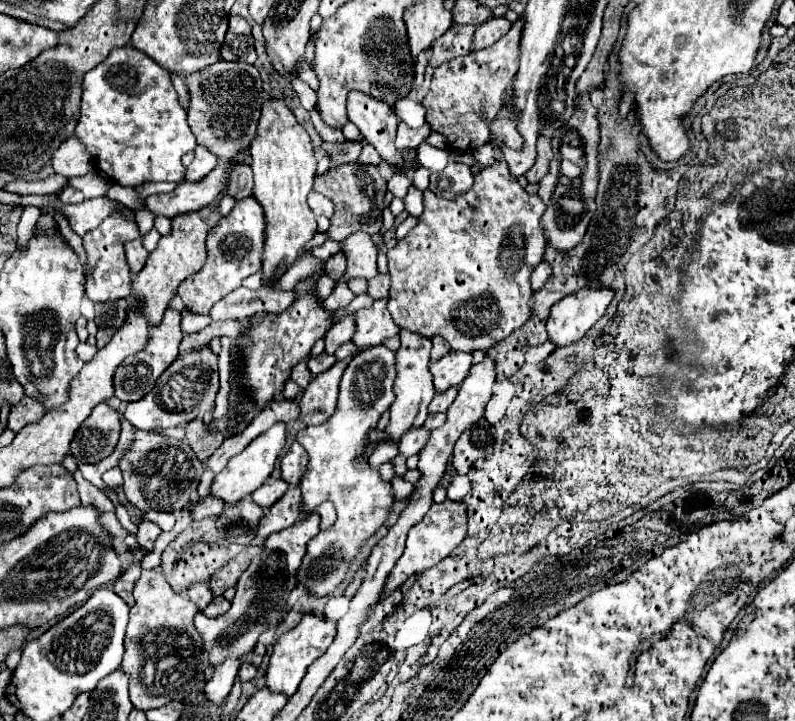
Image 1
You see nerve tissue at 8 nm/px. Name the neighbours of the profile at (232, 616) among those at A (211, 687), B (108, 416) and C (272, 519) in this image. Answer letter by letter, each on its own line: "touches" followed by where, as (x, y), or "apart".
A: touches (228, 657)
B: apart
C: touches (283, 529)

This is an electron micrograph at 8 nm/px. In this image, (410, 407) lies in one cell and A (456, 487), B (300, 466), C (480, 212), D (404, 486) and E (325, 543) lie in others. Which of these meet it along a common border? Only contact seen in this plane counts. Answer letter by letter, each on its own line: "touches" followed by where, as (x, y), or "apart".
A: apart
B: apart
C: touches (417, 332)
D: apart
E: touches (393, 381)

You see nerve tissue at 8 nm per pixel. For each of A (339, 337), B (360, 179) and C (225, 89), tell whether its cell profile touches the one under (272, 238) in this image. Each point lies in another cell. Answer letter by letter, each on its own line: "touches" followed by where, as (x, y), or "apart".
A: apart
B: touches (313, 180)
C: touches (256, 127)

